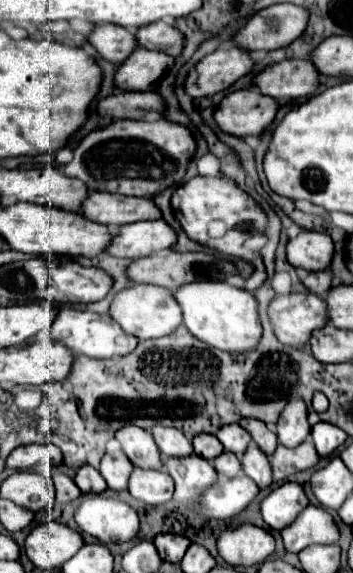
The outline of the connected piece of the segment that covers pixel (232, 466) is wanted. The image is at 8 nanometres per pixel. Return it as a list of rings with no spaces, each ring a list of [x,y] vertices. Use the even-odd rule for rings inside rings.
[[[222,452],[218,458],[212,460],[212,466],[218,474],[222,476],[228,476],[228,478],[234,478],[234,476],[240,476],[240,474],[246,474],[240,466],[240,456],[232,454],[232,452]]]

